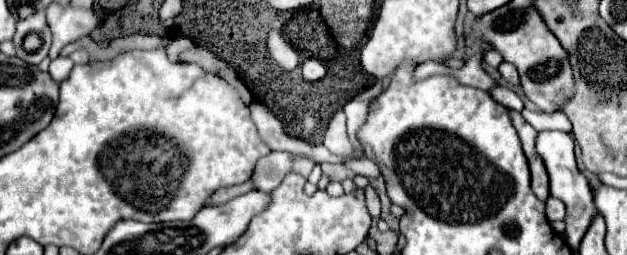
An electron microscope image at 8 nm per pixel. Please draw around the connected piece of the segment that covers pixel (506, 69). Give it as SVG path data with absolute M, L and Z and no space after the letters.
M501 63L499 65L499 71L501 71L501 75L509 81L509 83L513 83L513 85L519 85L519 75L517 75L517 69L515 69L515 65L511 65L511 63Z

